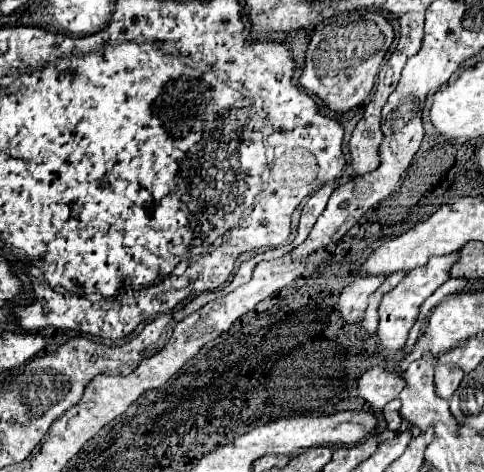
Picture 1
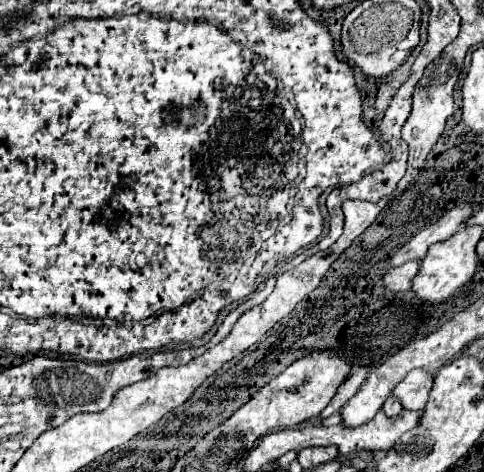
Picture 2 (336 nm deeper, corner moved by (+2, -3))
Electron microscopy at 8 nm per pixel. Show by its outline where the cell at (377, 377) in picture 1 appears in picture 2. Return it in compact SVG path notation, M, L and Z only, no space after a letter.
M410 370L406 378L392 390L392 396L400 400L404 410L417 411L424 408L428 400L428 390L432 388L434 374L424 370Z

